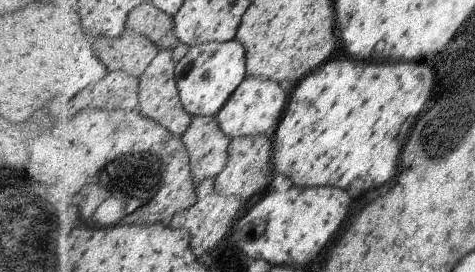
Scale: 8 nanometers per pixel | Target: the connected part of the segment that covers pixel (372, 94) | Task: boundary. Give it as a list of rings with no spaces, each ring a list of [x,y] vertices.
[[[332,59],[332,61],[326,63],[328,65],[321,65],[320,69],[316,69],[316,73],[310,73],[297,85],[291,86],[292,101],[289,101],[288,113],[285,113],[275,135],[276,169],[278,173],[290,177],[296,186],[330,185],[342,189],[360,189],[360,191],[376,189],[396,175],[400,149],[406,143],[408,133],[410,133],[412,125],[416,123],[418,115],[422,113],[422,109],[428,103],[428,97],[430,97],[430,91],[432,91],[432,69],[428,65],[422,65],[422,63],[382,63],[382,65],[376,65],[376,63],[356,61],[356,59]]]

